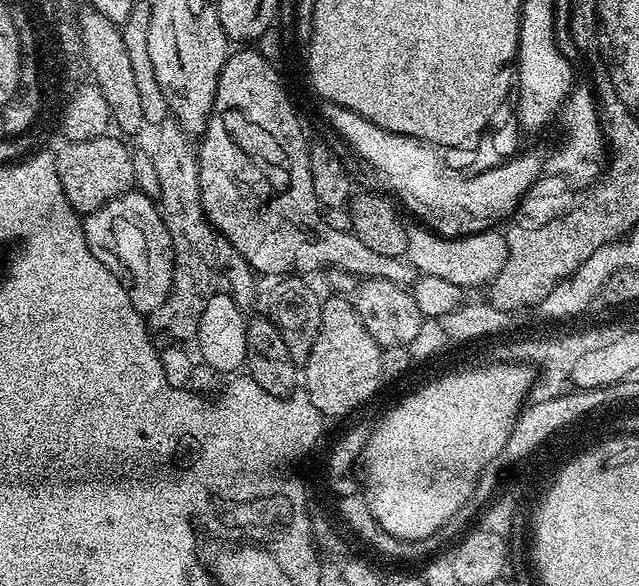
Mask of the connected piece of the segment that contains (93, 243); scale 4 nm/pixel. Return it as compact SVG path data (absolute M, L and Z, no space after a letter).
M136 190L111 200L82 221L84 238L97 259L121 280L131 304L142 314L156 313L168 303L173 288L173 251L170 233L154 199Z

